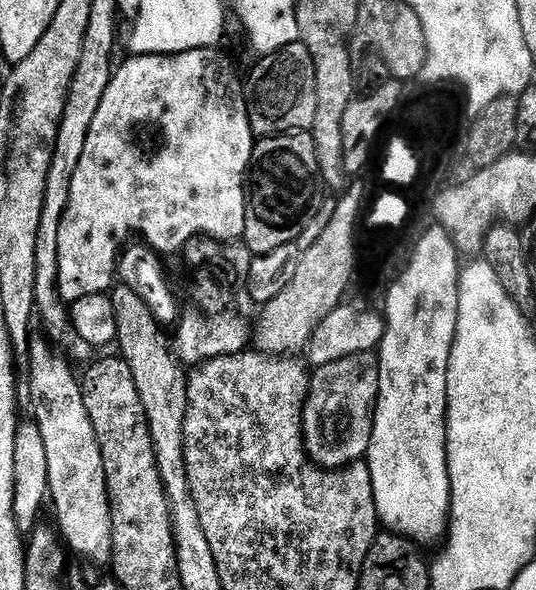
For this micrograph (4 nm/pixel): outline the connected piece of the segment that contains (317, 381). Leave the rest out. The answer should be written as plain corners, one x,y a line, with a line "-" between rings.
371,352
369,354
357,354
356,356
348,356
347,358
341,358
339,362
333,362
332,364
324,364
317,367
310,374
310,393
306,395
306,406
302,409
302,436
306,444
306,452
311,462
316,466
321,466
327,470
341,470
350,465
352,462
356,462
365,459
368,448
370,447
370,441
372,440
372,424
374,423
374,409
378,403
378,355

